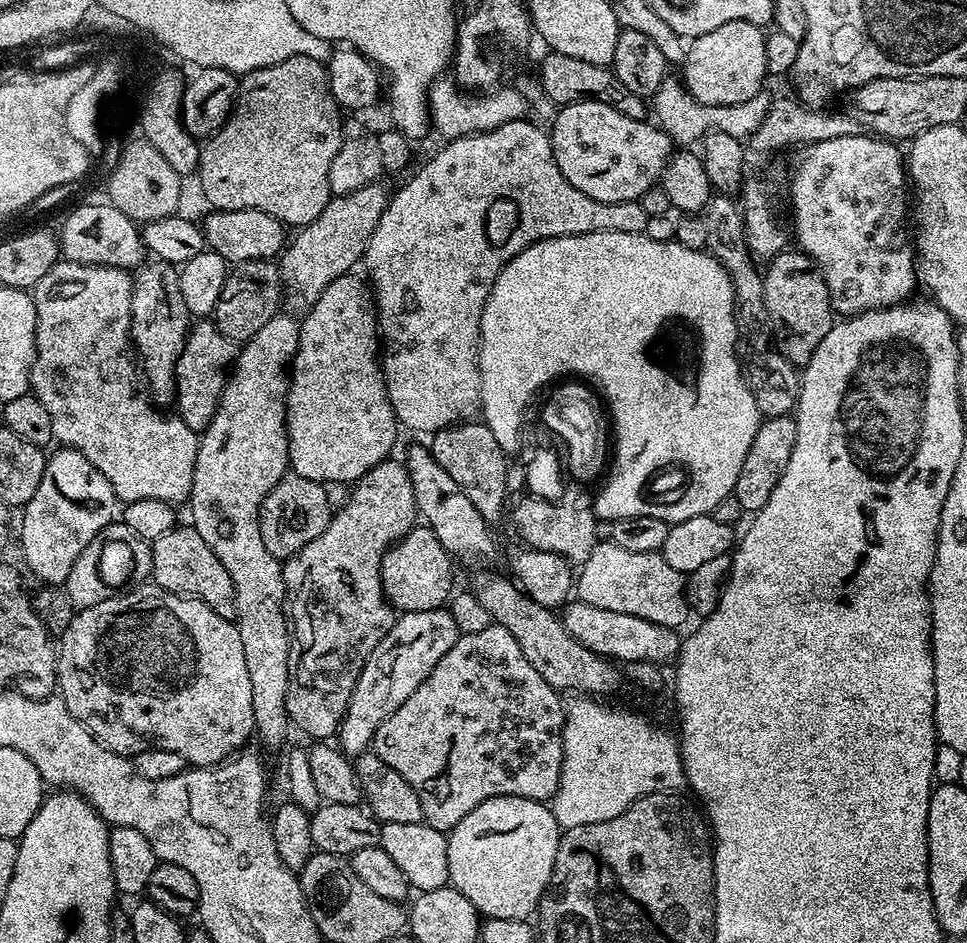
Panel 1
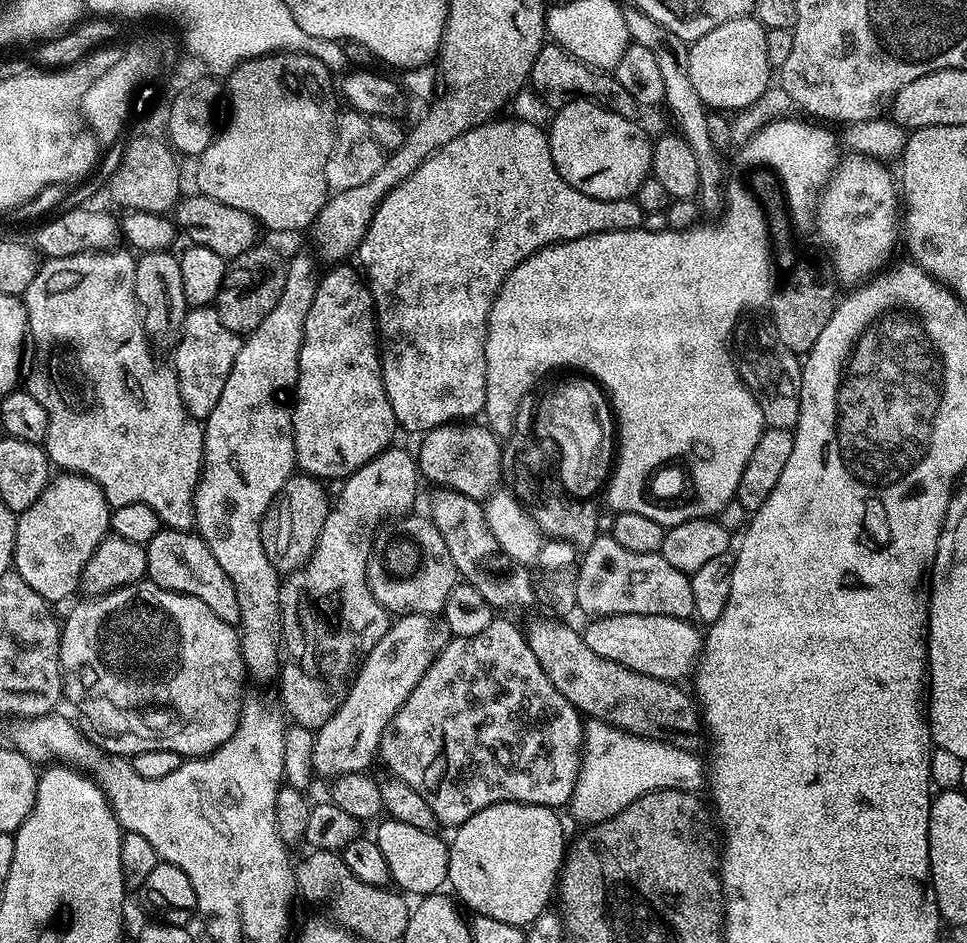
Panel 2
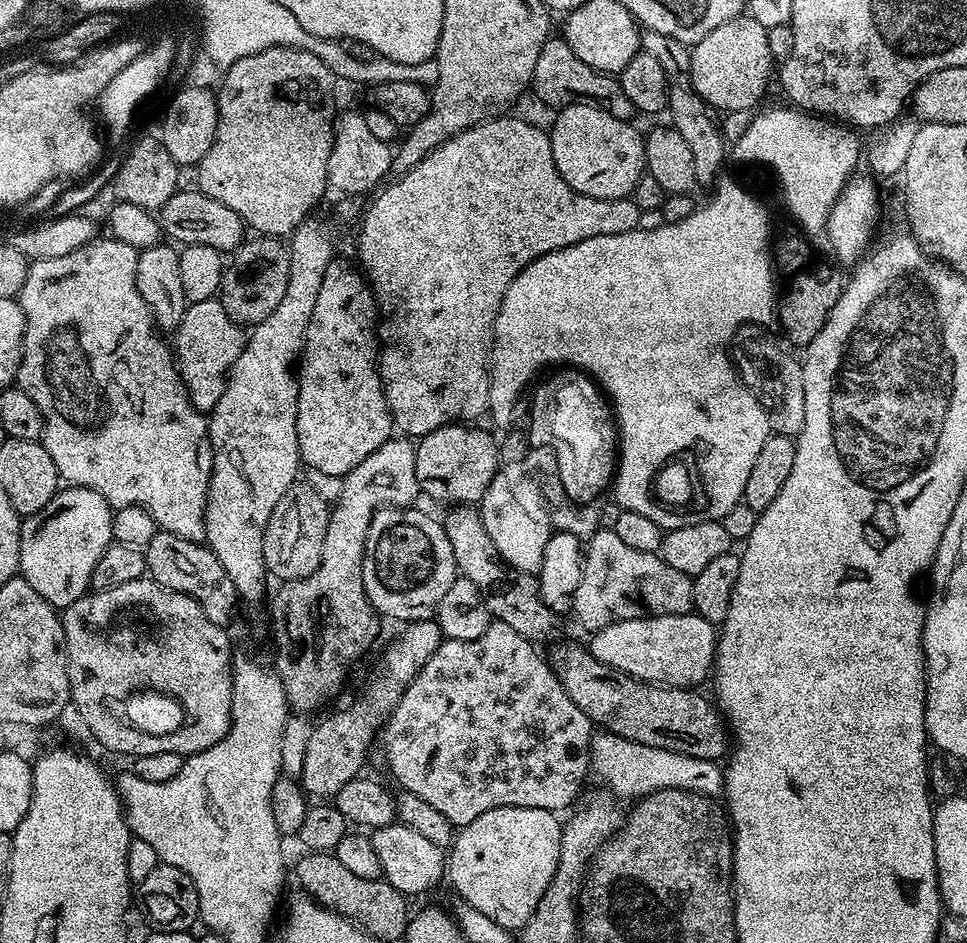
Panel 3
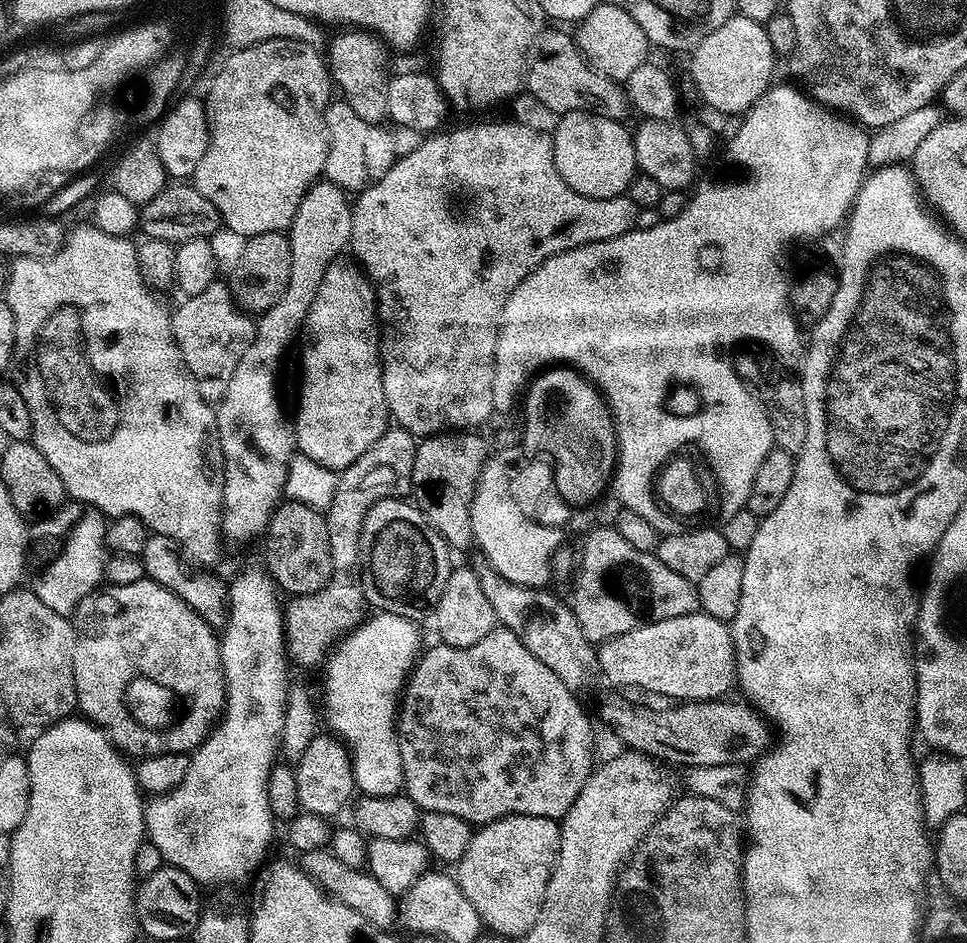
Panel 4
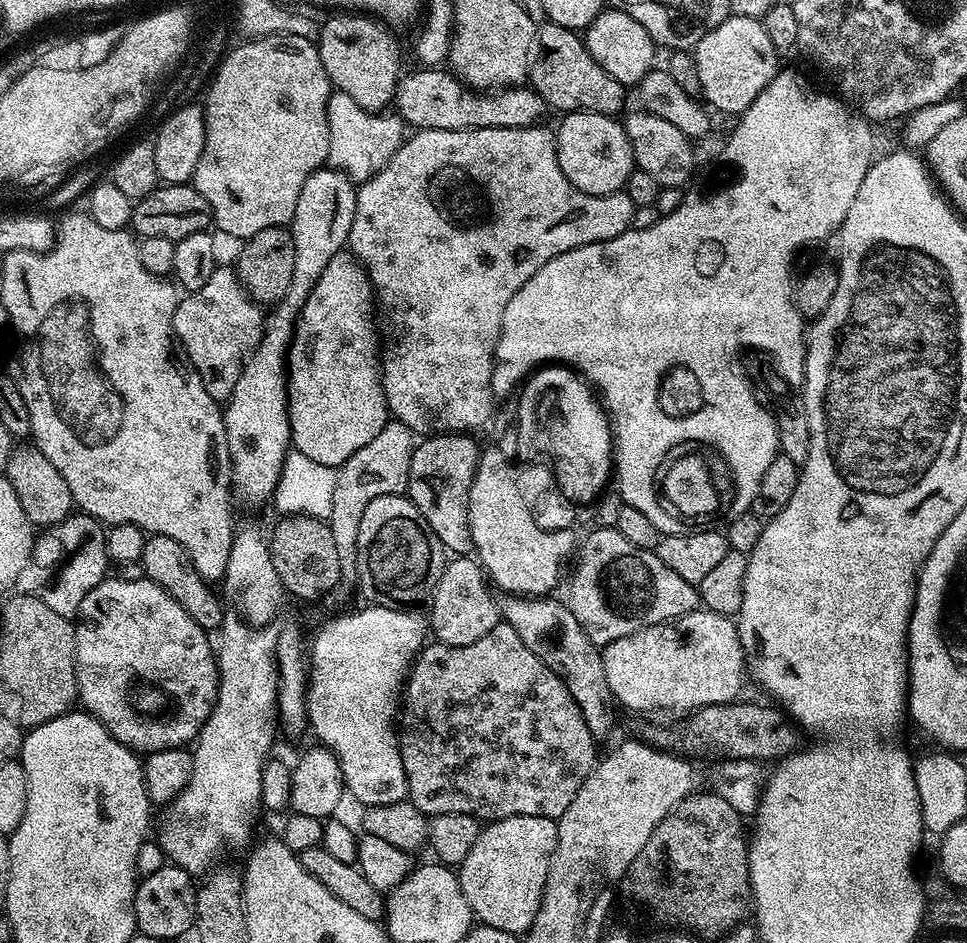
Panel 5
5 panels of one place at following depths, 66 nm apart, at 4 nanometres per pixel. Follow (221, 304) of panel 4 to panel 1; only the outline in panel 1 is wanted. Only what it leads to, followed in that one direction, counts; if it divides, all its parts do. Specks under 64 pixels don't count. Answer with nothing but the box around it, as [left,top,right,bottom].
[174,319,237,434]

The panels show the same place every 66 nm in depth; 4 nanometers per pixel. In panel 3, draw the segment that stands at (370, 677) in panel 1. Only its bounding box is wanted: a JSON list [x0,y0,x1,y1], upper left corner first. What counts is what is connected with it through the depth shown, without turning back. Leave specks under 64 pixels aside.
[298,619,442,797]

